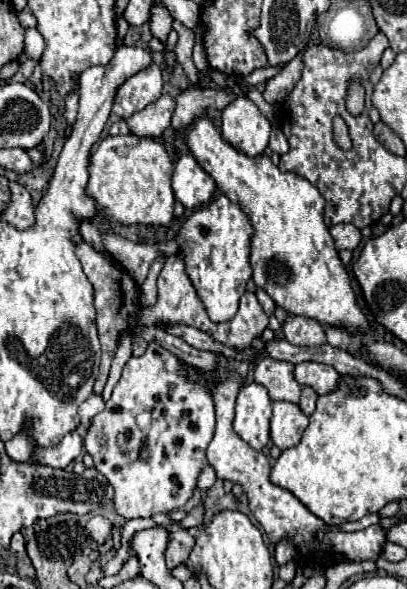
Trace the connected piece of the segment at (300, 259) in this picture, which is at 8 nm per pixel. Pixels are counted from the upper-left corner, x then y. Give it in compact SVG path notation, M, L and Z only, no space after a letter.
M205 116L195 120L193 126L189 128L187 146L191 154L197 158L197 162L203 166L203 170L217 182L219 192L223 192L231 202L239 204L241 210L249 216L249 222L255 230L251 236L251 256L249 256L253 270L251 278L255 286L265 290L273 298L273 302L289 314L307 316L319 320L323 326L339 326L349 332L371 332L371 324L361 306L357 304L351 278L339 258L339 252L335 250L333 236L329 234L329 228L323 220L325 200L319 194L319 190L309 180L305 180L295 172L281 172L267 156L249 158L247 154L237 152L231 144L227 144L221 138L213 122Z

